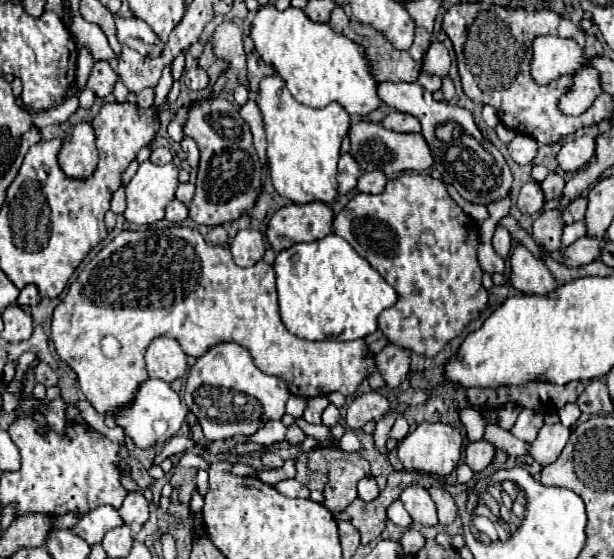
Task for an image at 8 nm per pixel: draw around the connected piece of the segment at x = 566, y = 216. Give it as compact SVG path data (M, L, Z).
M578 197L562 211L562 225L572 225L576 221L582 221L584 213L586 213L586 197Z

